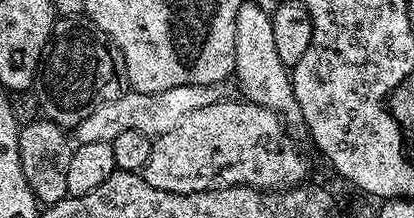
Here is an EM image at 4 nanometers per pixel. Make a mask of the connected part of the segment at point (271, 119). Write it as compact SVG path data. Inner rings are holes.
M219 101L188 113L171 131L165 131L151 142L150 156L144 168L145 179L156 189L177 195L202 193L218 171L237 163L254 166L253 186L258 189L289 189L301 184L306 163L286 136L287 128L266 107L249 101Z

